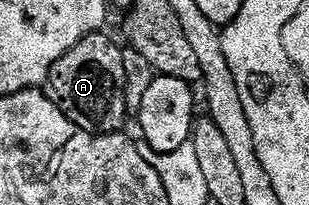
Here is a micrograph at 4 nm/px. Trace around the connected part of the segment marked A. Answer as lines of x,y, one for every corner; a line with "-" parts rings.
105,31
92,33
79,43
75,43
75,47
71,47
71,51
67,51
67,55
63,55
63,59
55,63
55,67
51,67
43,86
47,99
51,99
51,103
55,103
55,107
59,107
59,111
63,111
63,115
67,115
71,123
75,123
75,127
88,133
120,133
126,128
124,126
127,110
122,46
116,45
107,34
108,32

